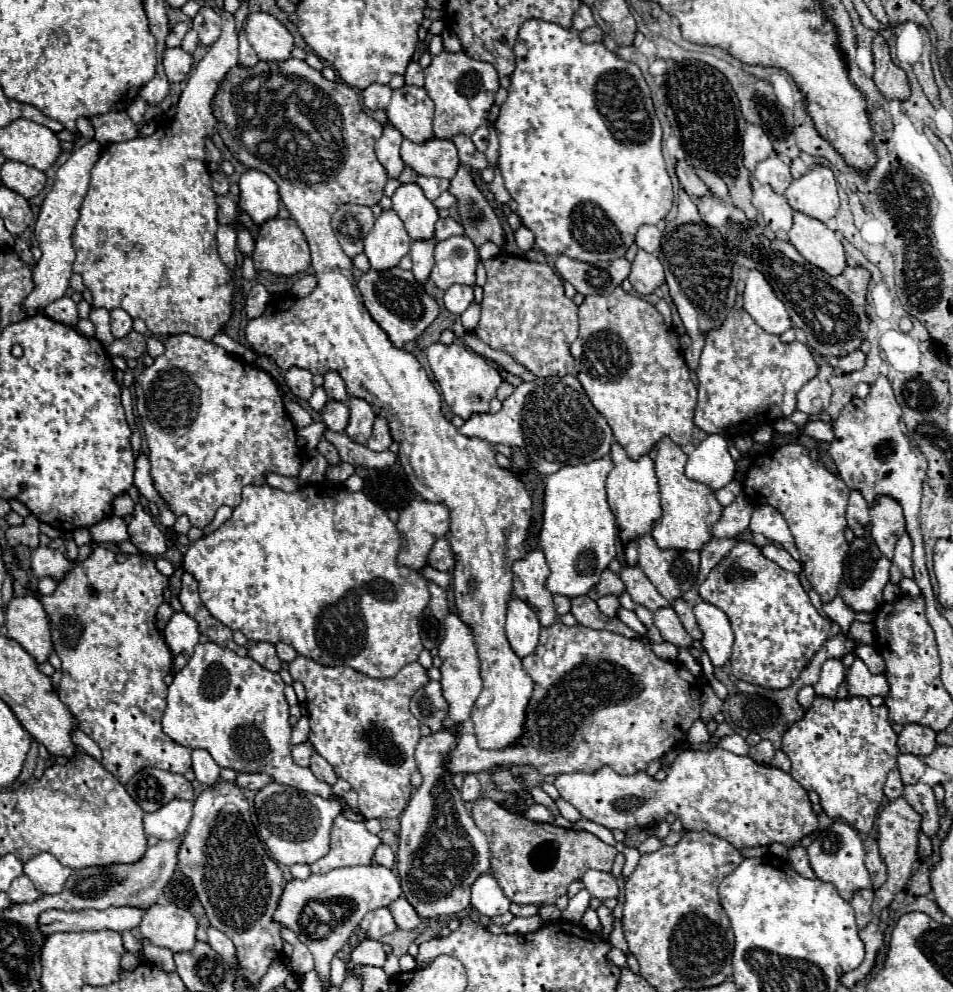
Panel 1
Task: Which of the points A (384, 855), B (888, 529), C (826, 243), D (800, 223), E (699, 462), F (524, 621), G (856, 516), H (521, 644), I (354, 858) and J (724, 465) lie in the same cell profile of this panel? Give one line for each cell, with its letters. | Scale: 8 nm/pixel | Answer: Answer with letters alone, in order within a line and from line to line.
A
B
C D
E J
F H
G
I

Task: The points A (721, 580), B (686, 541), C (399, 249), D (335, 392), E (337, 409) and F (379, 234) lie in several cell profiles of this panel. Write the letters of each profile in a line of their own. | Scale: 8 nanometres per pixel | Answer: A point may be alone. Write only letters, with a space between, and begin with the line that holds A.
A
B
C F
D
E

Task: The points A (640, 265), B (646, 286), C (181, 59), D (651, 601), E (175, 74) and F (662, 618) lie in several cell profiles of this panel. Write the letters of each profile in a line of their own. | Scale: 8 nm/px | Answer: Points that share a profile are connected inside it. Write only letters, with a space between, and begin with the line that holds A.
A B
C E
D
F

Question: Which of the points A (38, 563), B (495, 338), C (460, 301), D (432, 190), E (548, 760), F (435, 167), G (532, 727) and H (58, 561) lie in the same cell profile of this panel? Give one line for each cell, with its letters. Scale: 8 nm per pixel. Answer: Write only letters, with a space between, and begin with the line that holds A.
A H
B
C
D
E G
F

